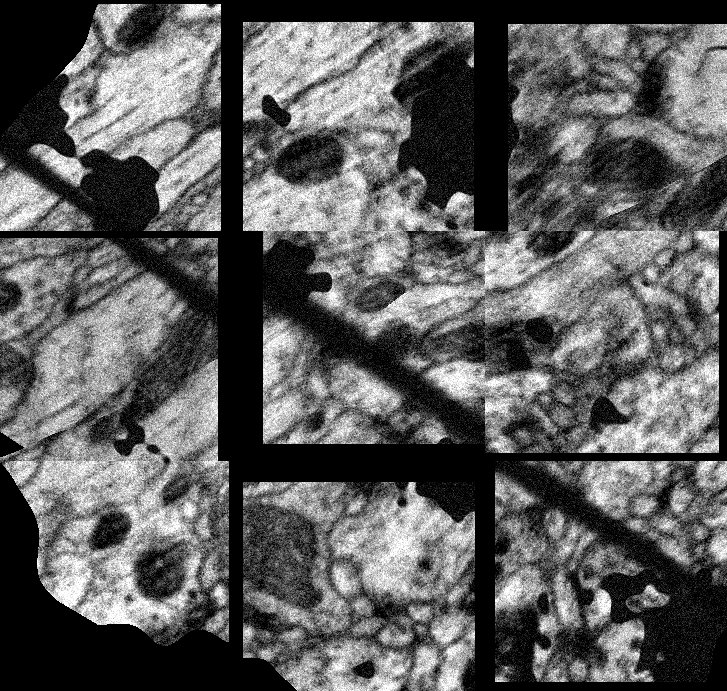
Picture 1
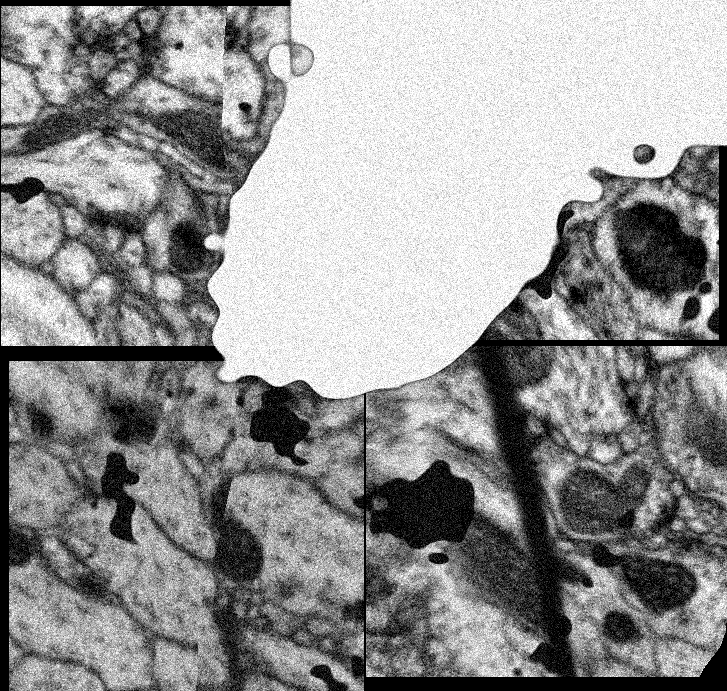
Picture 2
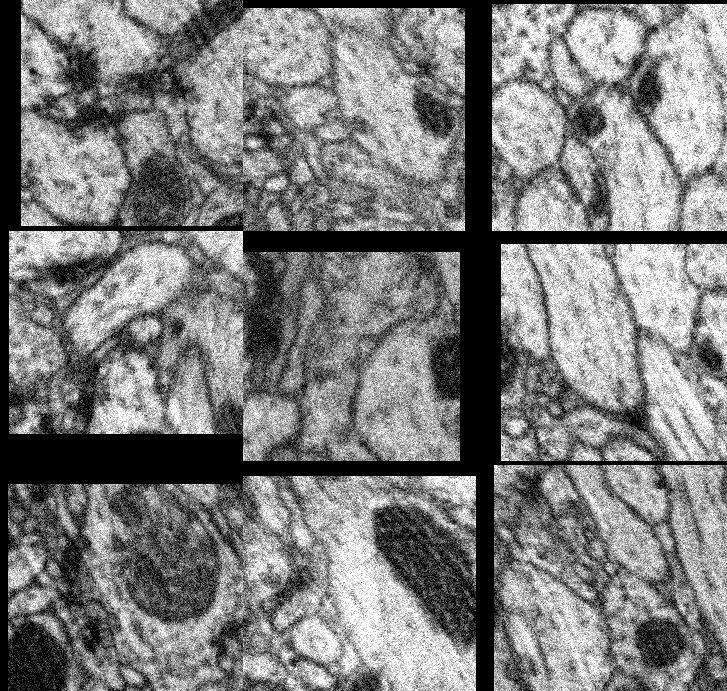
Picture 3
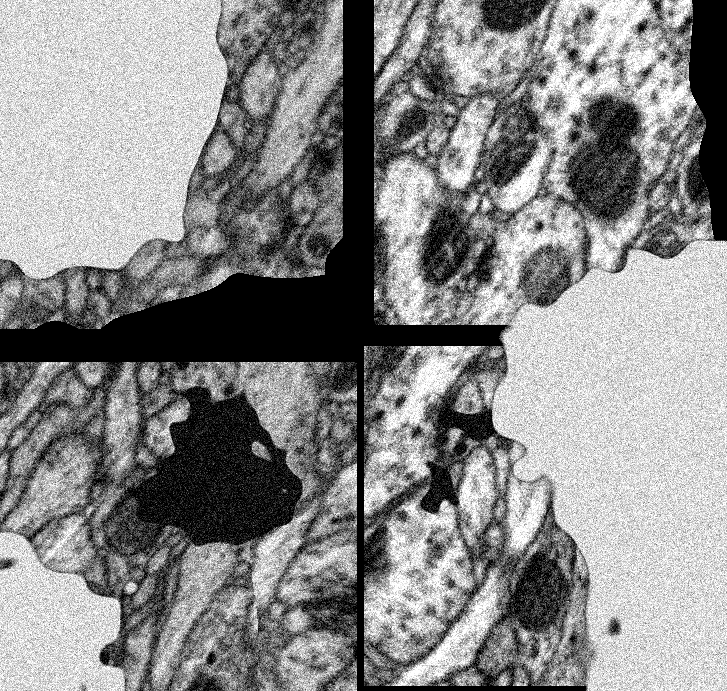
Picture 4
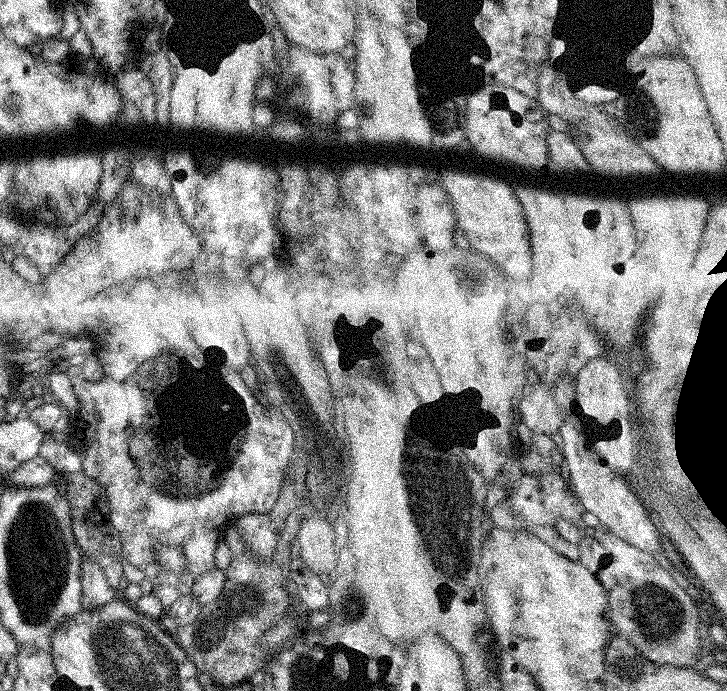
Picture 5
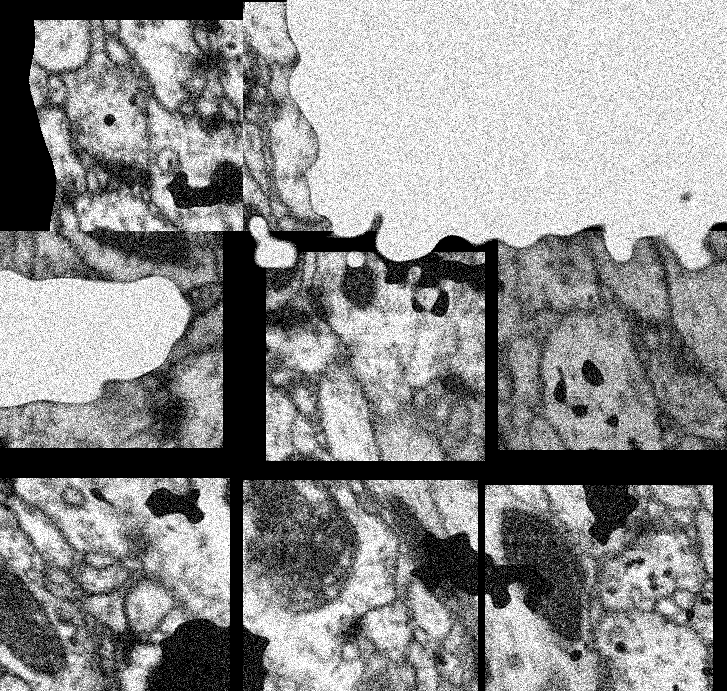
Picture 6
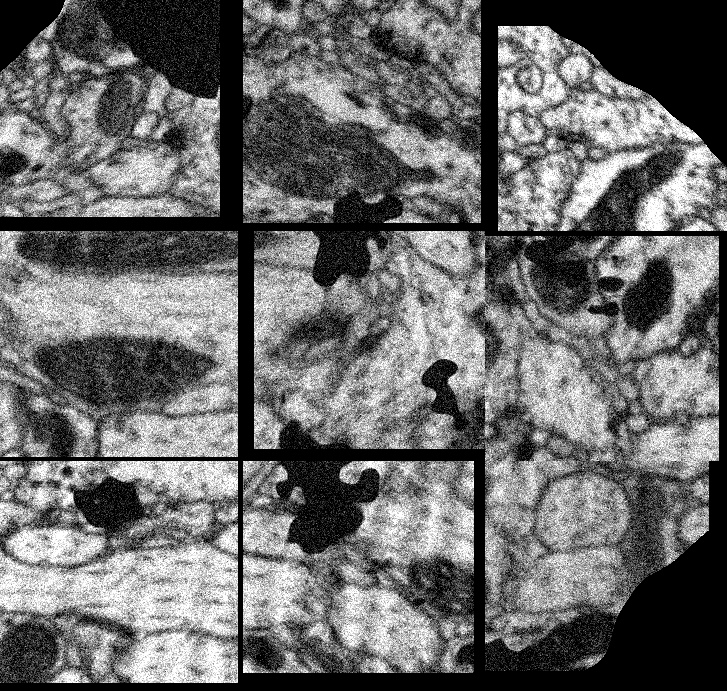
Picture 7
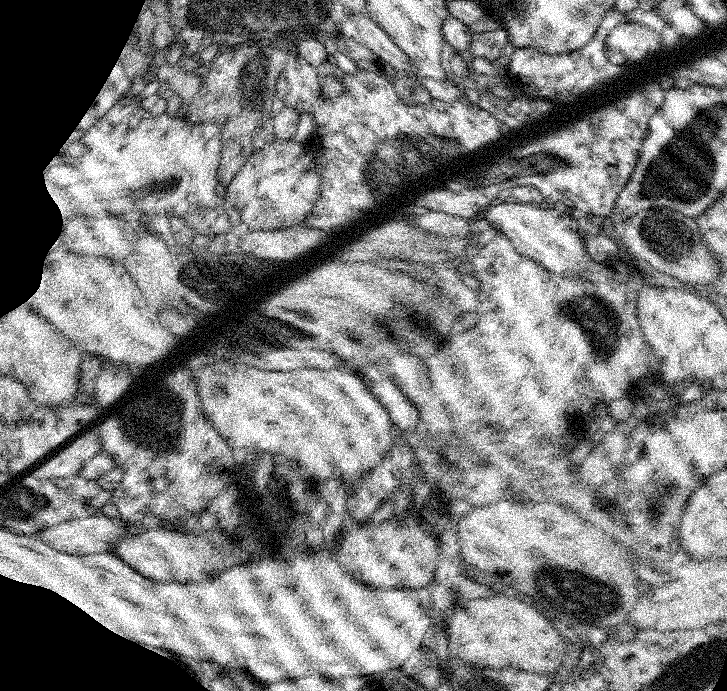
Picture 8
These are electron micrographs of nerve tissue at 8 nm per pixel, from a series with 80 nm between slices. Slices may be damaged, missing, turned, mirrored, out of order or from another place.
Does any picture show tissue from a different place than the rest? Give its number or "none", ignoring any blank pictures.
4

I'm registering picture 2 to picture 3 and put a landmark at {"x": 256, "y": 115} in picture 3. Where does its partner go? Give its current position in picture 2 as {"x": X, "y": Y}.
{"x": 101, "y": 228}

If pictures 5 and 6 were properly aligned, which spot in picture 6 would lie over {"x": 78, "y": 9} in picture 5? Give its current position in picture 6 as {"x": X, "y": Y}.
{"x": 218, "y": 72}

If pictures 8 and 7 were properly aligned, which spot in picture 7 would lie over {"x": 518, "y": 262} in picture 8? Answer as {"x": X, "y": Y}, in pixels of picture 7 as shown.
{"x": 420, "y": 270}

